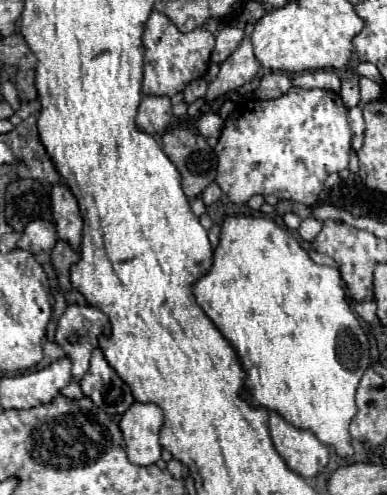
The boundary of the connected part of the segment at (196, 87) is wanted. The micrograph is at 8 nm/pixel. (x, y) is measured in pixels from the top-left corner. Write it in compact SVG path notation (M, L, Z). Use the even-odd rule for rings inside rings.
M200 77L200 79L194 79L192 83L188 83L186 89L184 89L184 99L186 99L186 103L192 103L192 101L196 101L198 97L204 97L206 89L208 89L208 83L206 83L202 77Z

